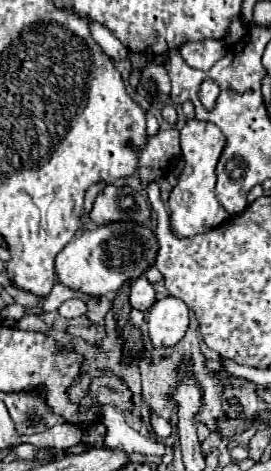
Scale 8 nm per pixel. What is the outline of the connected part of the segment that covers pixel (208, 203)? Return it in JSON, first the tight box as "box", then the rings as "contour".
{"box":[168,120,230,238],"contour":[[[190,120],[182,130],[180,130],[180,146],[182,146],[182,156],[184,156],[184,170],[178,176],[178,184],[170,192],[168,204],[170,204],[170,226],[174,236],[178,238],[190,238],[196,234],[210,232],[212,228],[220,226],[230,218],[226,210],[220,206],[214,194],[216,186],[216,164],[220,158],[220,152],[224,148],[224,136],[218,126],[212,122],[200,122],[200,120]]]}

